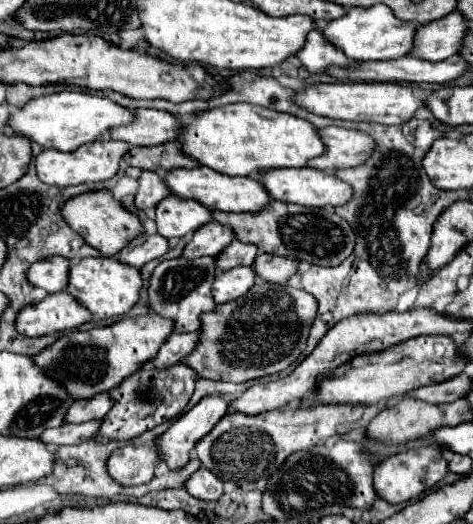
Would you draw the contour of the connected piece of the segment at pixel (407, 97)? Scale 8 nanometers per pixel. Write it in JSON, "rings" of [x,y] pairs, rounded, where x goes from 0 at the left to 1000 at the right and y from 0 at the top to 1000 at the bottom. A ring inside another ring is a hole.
{"rings":[[[691,158],[662,162],[641,177],[624,181],[624,197],[653,208],[666,219],[738,227],[738,231],[784,231],[805,239],[848,239],[877,223],[877,212],[899,204],[899,193],[877,181],[873,166],[844,158]]]}

